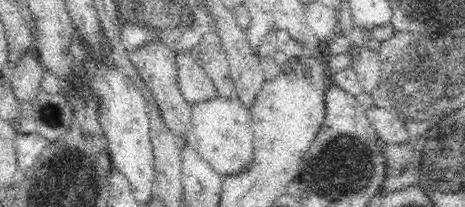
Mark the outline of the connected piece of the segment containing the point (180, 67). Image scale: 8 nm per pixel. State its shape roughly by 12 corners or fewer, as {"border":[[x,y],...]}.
{"border":[[176,52],[178,89],[189,104],[217,96],[189,53]]}

